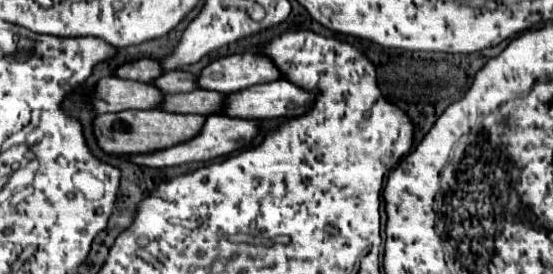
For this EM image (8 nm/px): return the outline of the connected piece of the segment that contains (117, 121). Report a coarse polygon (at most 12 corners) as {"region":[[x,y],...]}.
{"region":[[123,110],[93,128],[107,154],[131,156],[183,144],[203,114]]}

